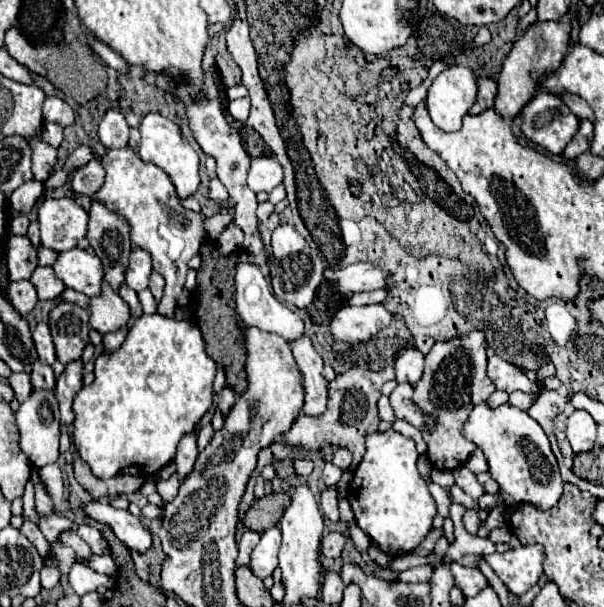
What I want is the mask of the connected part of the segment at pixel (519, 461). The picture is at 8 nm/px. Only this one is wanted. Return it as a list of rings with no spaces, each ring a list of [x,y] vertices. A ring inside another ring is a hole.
[[[482,401],[470,411],[470,417],[462,425],[462,435],[482,449],[488,461],[488,473],[500,485],[498,493],[506,505],[530,503],[546,511],[562,497],[562,479],[548,437],[526,411],[510,403],[490,407]]]

